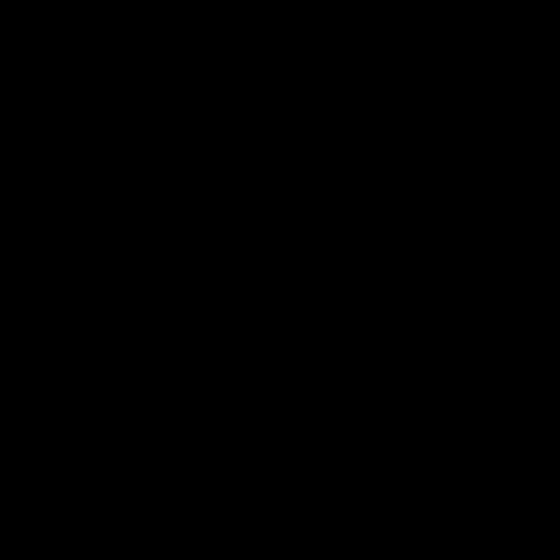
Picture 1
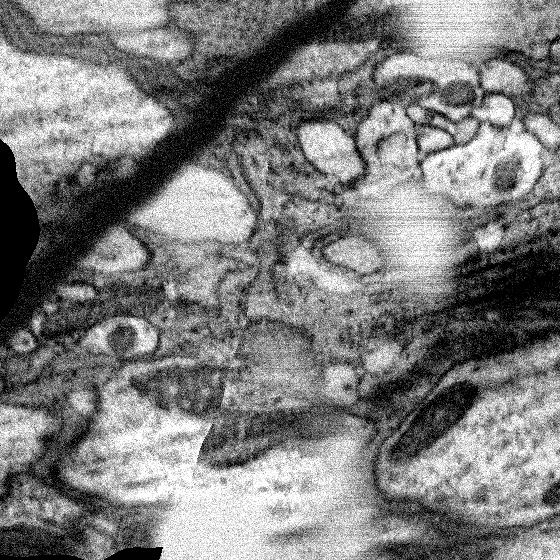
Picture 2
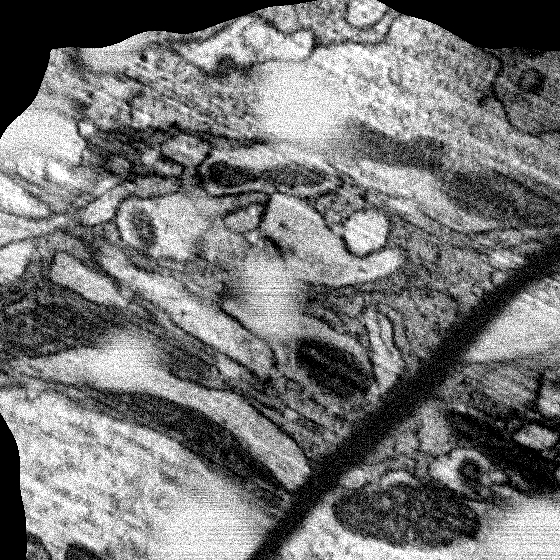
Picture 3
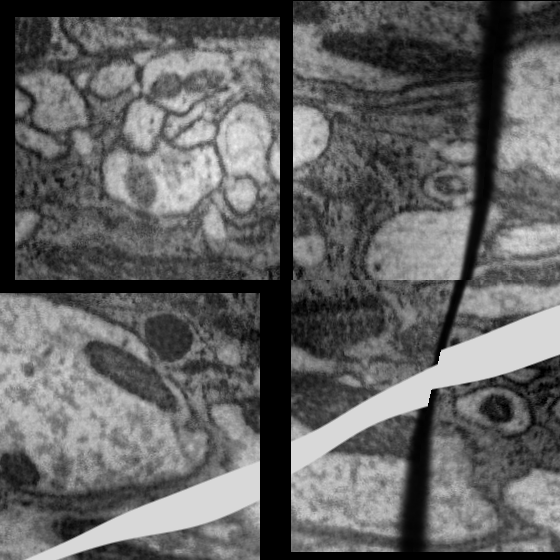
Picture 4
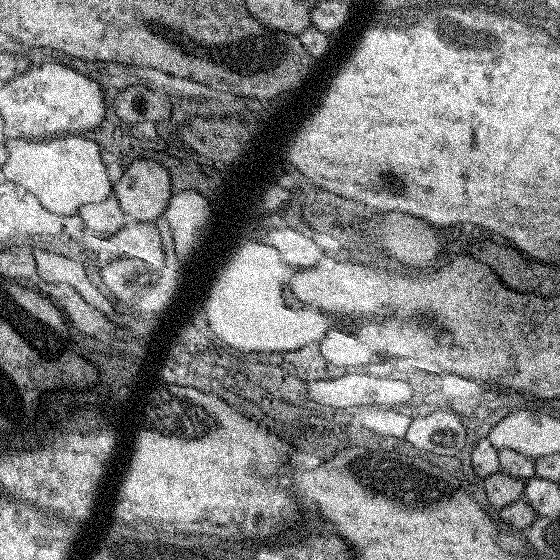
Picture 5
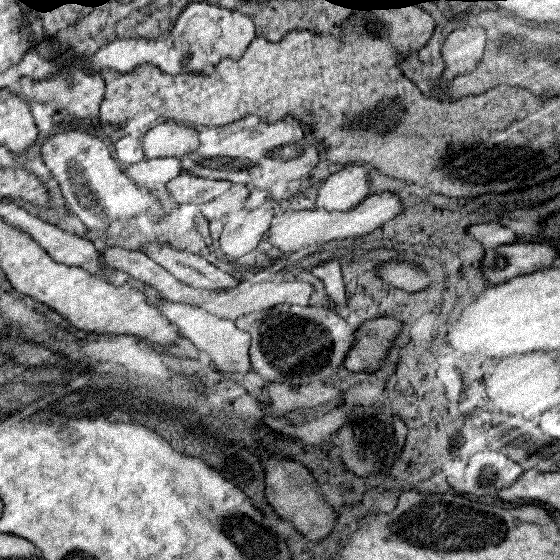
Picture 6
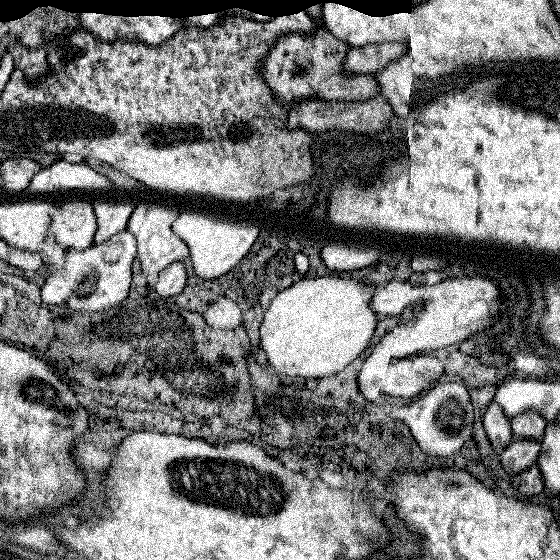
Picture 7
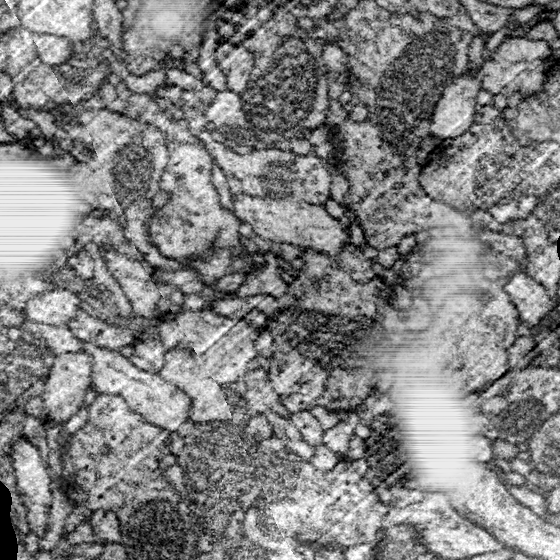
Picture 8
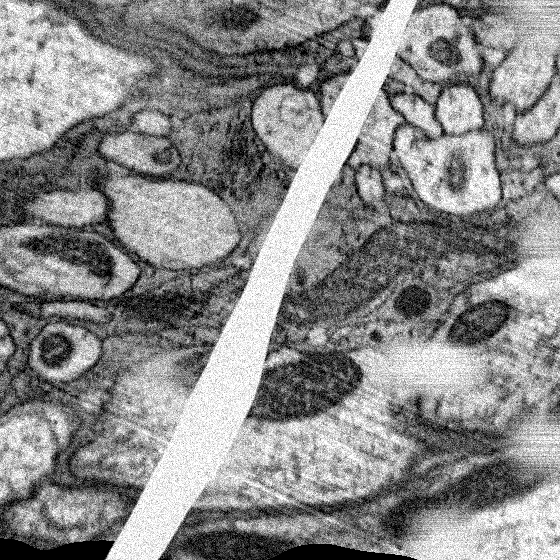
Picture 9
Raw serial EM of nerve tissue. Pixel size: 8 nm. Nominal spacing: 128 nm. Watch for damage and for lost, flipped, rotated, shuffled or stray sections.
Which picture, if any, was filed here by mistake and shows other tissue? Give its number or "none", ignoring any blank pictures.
8

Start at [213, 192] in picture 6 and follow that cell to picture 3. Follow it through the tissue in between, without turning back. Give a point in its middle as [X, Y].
[211, 207]

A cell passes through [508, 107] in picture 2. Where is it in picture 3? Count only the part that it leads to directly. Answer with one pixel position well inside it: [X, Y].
[164, 168]

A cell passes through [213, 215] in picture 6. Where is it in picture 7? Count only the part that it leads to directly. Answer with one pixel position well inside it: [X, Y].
[113, 215]

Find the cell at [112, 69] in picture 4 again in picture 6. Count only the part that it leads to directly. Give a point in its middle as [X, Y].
[165, 140]

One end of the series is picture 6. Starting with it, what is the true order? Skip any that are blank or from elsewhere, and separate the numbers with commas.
6, 3, 2, 4, 9, 7, 5

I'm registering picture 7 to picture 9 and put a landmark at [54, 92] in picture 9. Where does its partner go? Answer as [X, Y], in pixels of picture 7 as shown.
[456, 222]

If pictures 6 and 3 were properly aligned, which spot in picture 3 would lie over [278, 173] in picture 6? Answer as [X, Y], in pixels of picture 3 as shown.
[319, 195]

